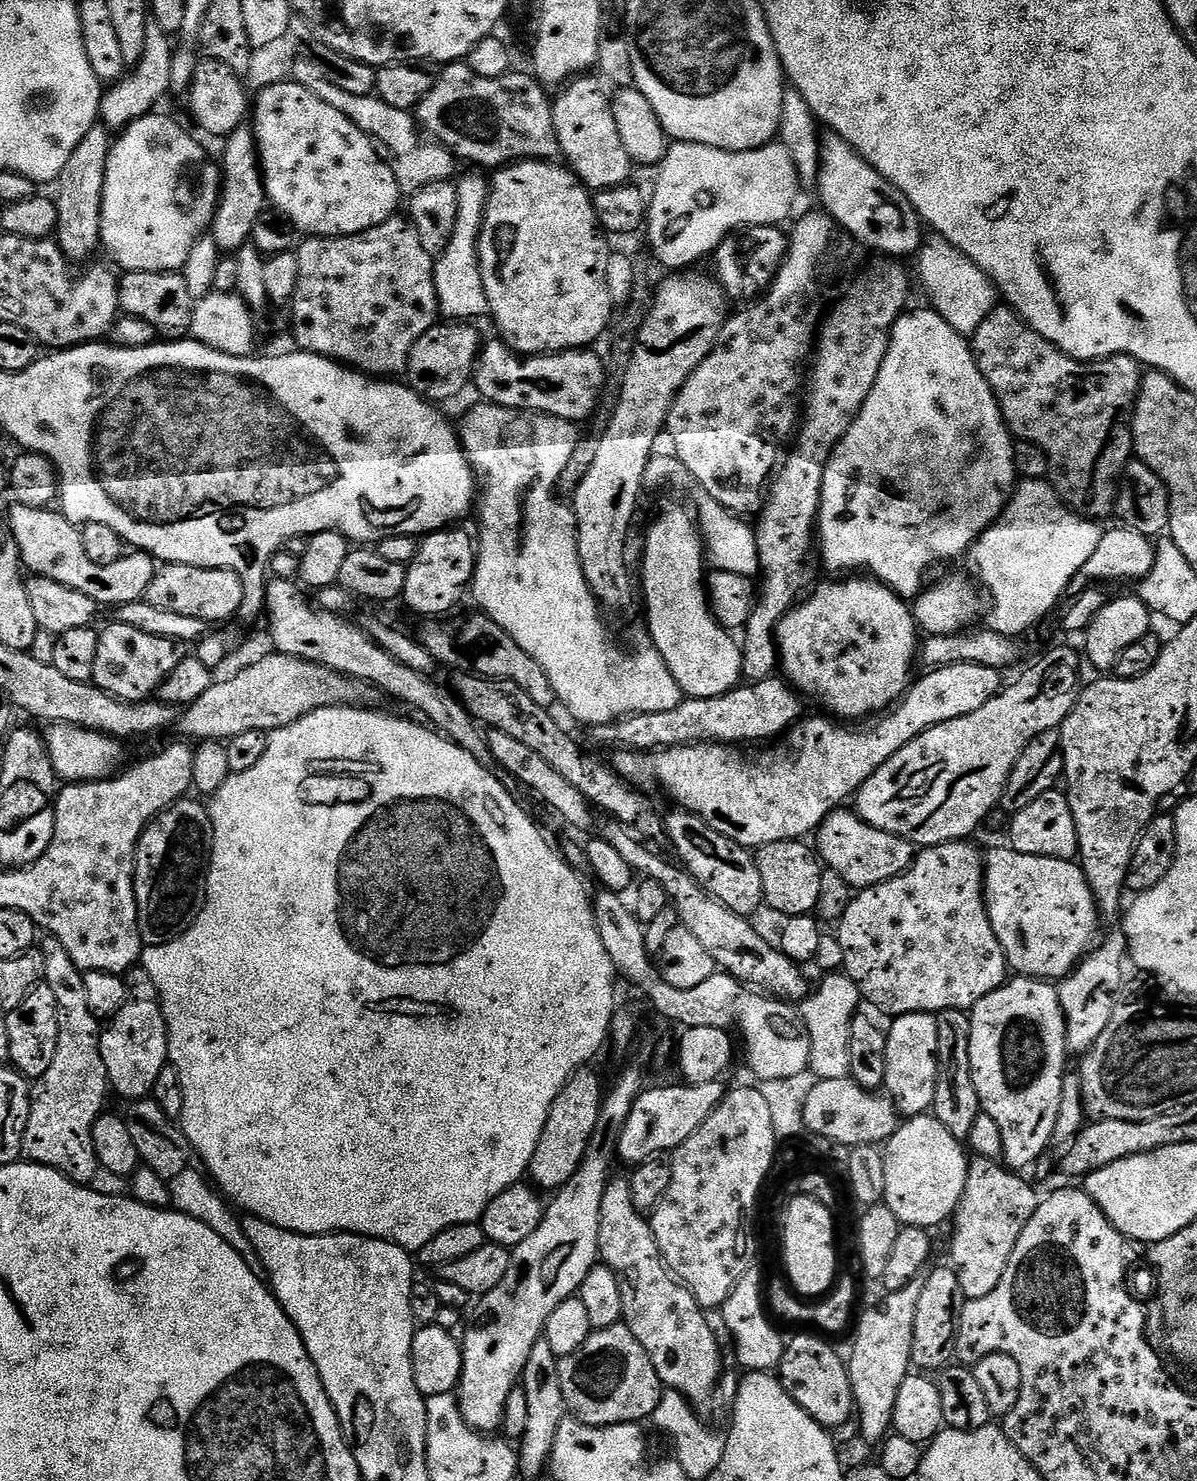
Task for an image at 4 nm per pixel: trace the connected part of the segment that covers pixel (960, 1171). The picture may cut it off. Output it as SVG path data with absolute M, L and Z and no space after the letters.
M925 1114L905 1119L897 1127L896 1133L883 1145L882 1148L886 1188L883 1203L900 1219L901 1225L909 1228L926 1228L936 1230L940 1223L951 1221L966 1186L968 1173L969 1153L965 1145L938 1122L935 1115Z

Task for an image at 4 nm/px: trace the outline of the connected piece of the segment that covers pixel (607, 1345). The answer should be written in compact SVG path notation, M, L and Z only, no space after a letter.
M624 1323L615 1324L612 1328L601 1328L593 1331L582 1347L574 1354L560 1357L558 1378L562 1378L562 1394L566 1398L569 1413L581 1425L594 1428L612 1427L615 1424L637 1424L647 1421L658 1406L662 1395L662 1385L654 1370L654 1362L650 1362L650 1354L642 1350L642 1342L630 1334Z

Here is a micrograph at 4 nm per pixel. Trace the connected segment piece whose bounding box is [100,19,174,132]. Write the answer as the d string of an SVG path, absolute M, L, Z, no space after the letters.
M154 19L148 21L147 50L140 63L122 80L109 87L101 97L101 123L114 132L121 131L134 121L149 115L167 92L171 91L171 67L173 66L174 45L162 26Z

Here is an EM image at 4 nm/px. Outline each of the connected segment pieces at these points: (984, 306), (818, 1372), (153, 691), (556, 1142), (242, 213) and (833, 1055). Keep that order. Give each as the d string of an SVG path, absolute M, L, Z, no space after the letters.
M929 235L920 246L920 280L924 283L924 292L929 296L929 305L944 321L958 330L960 335L971 336L976 332L998 304L996 285L977 264L962 250L940 236Z
M812 1335L816 1336L796 1336L785 1343L778 1379L786 1394L790 1394L790 1398L794 1398L794 1402L798 1402L798 1406L802 1406L802 1410L814 1418L814 1422L829 1430L837 1430L848 1419L853 1419L856 1410L848 1366L845 1357L840 1357L824 1341L827 1339L823 1335Z
M112 622L109 628L101 627L98 638L98 658L94 658L94 674L91 683L106 690L119 700L146 700L155 697L161 684L176 669L182 658L177 641L154 634L142 634L134 626Z
M577 1070L569 1078L566 1086L554 1098L554 1106L550 1106L550 1114L546 1118L546 1126L542 1130L542 1138L538 1142L538 1150L534 1150L530 1180L537 1189L552 1188L559 1190L574 1178L582 1158L586 1154L586 1146L590 1142L590 1134L594 1134L594 1125L598 1123L602 1087L600 1080L592 1070Z
M251 127L234 130L223 144L224 157L219 157L218 160L222 173L222 189L210 235L220 247L221 253L236 254L251 241L255 223L266 210L268 195L264 189L264 172L260 168L260 152L256 149L256 134Z
M828 974L823 977L820 985L815 985L814 990L809 991L798 1008L798 1016L802 1021L804 1029L808 1031L810 1038L810 1072L816 1080L843 1080L849 1075L850 1060L850 1038L852 1017L857 1015L862 997L858 986L846 974Z

